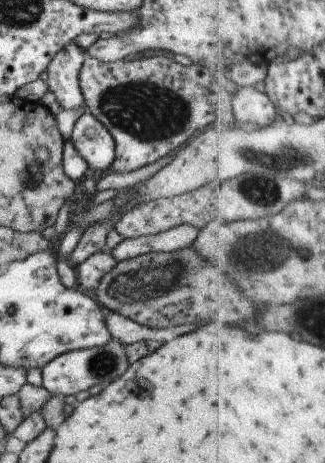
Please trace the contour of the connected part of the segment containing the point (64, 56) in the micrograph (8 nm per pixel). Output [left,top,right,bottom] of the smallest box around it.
[46,40,87,110]

